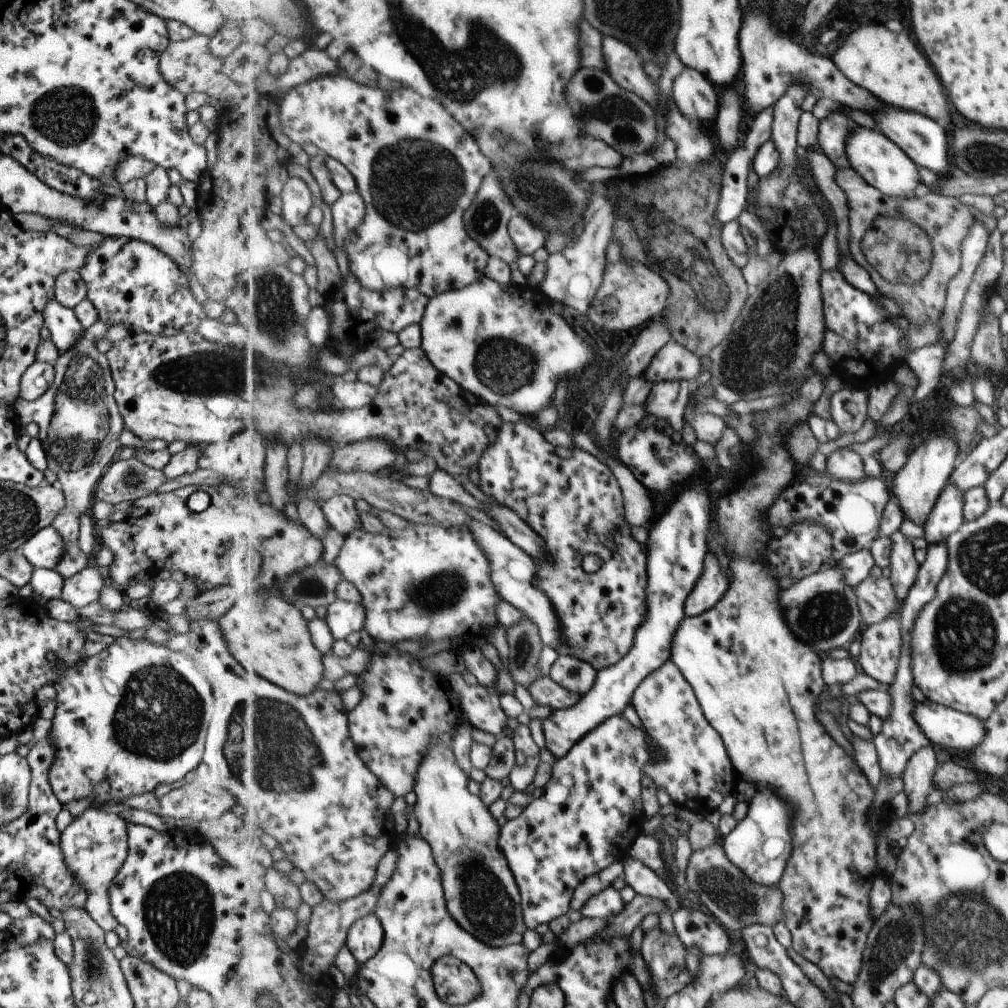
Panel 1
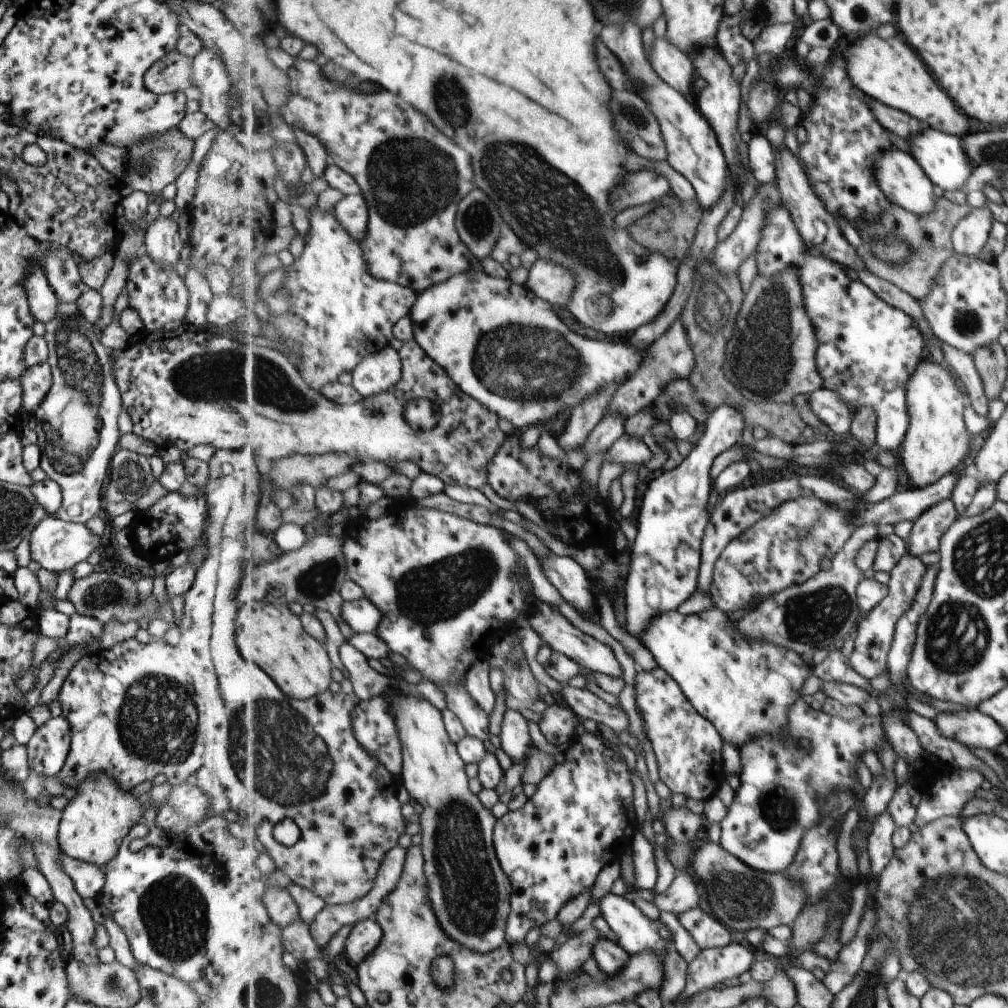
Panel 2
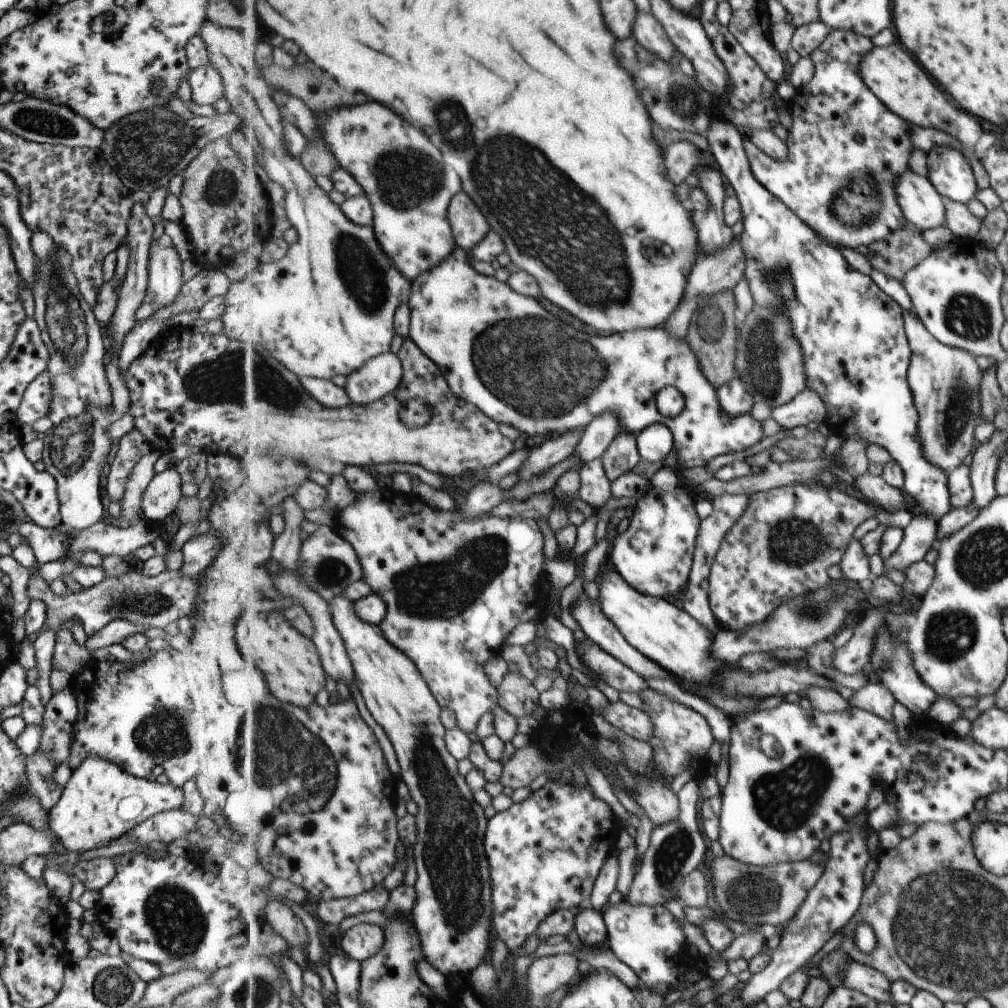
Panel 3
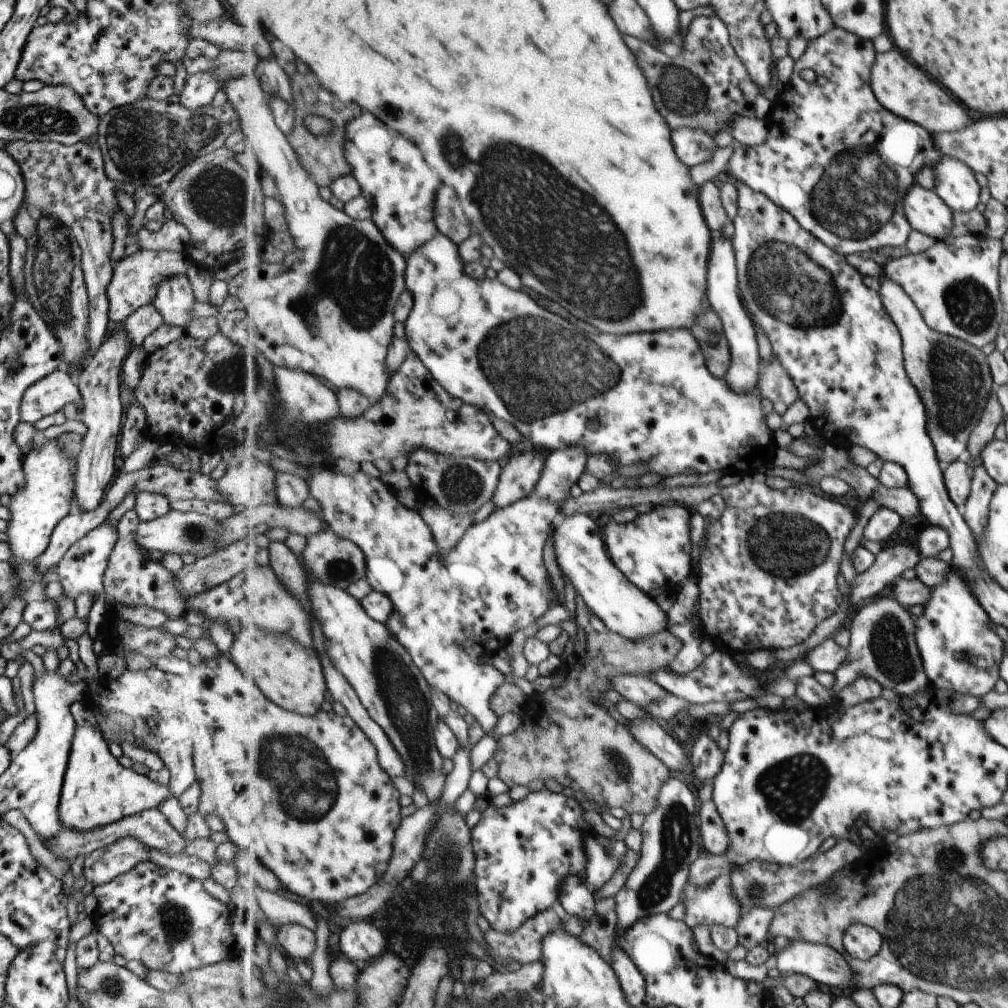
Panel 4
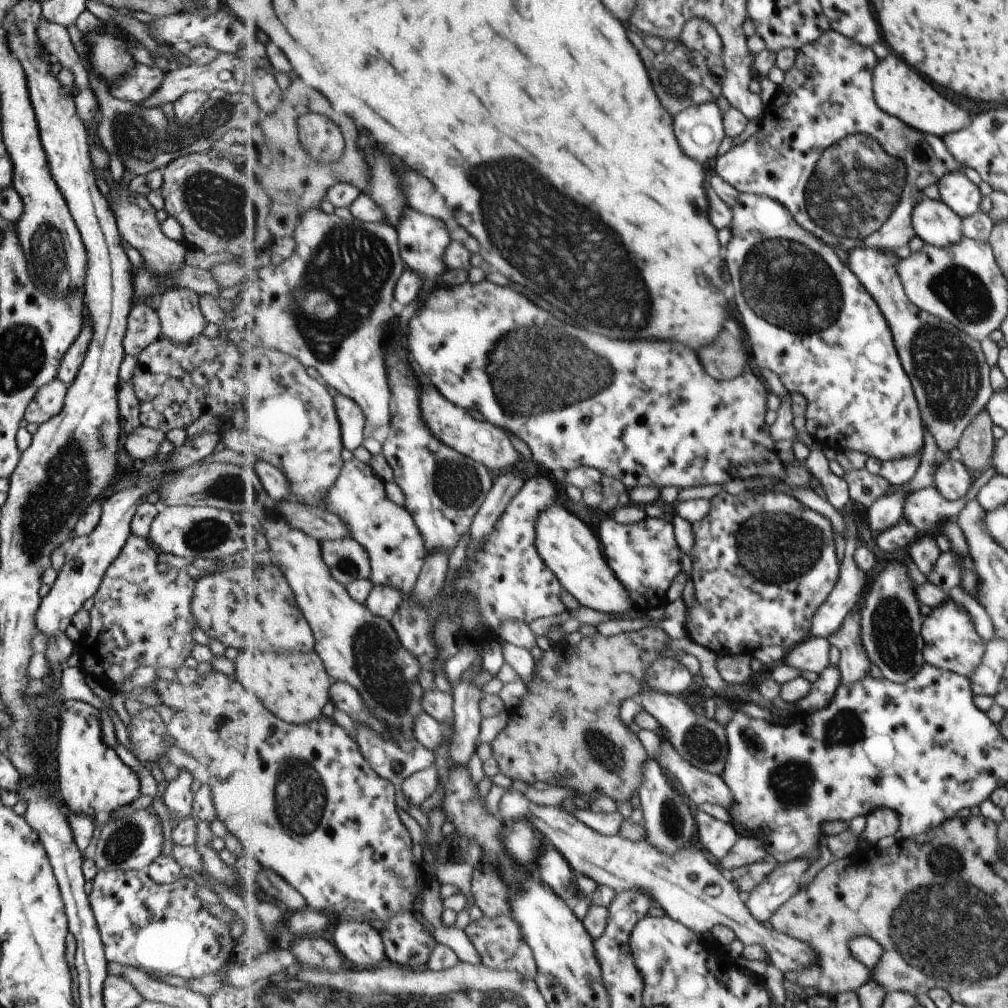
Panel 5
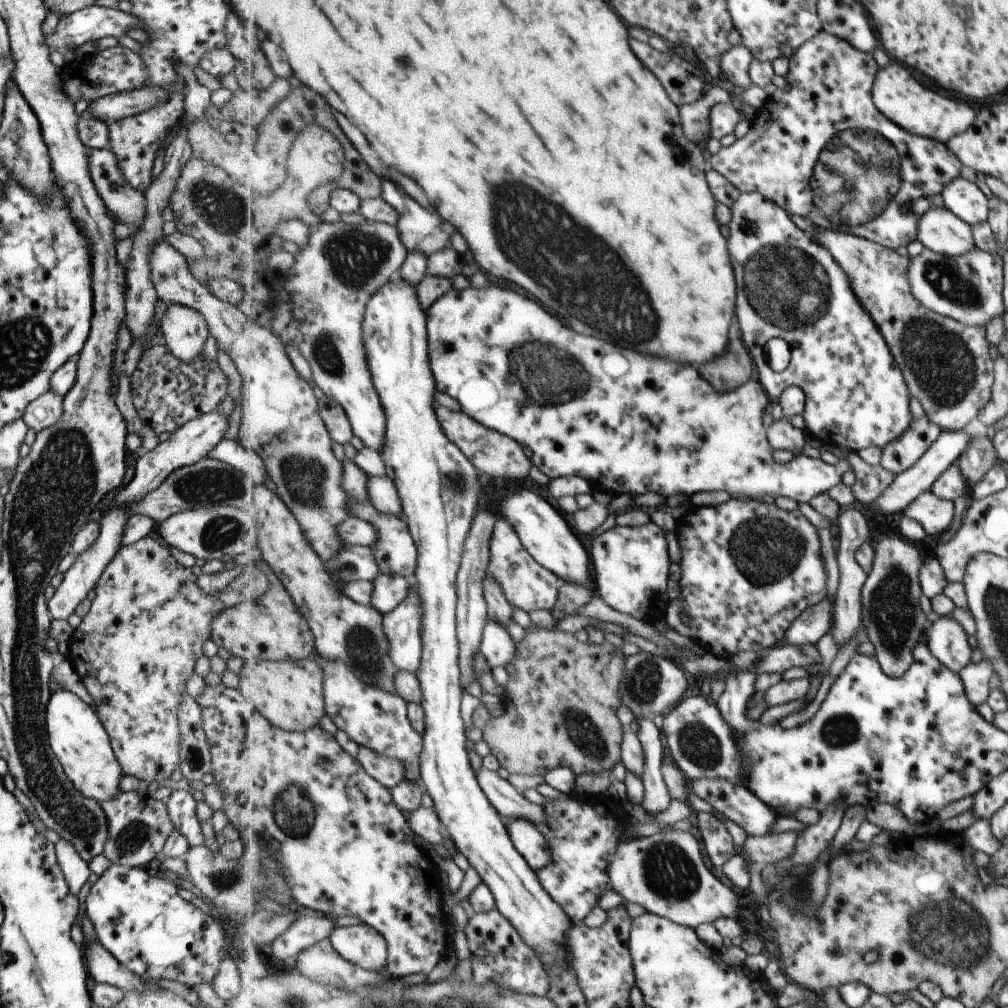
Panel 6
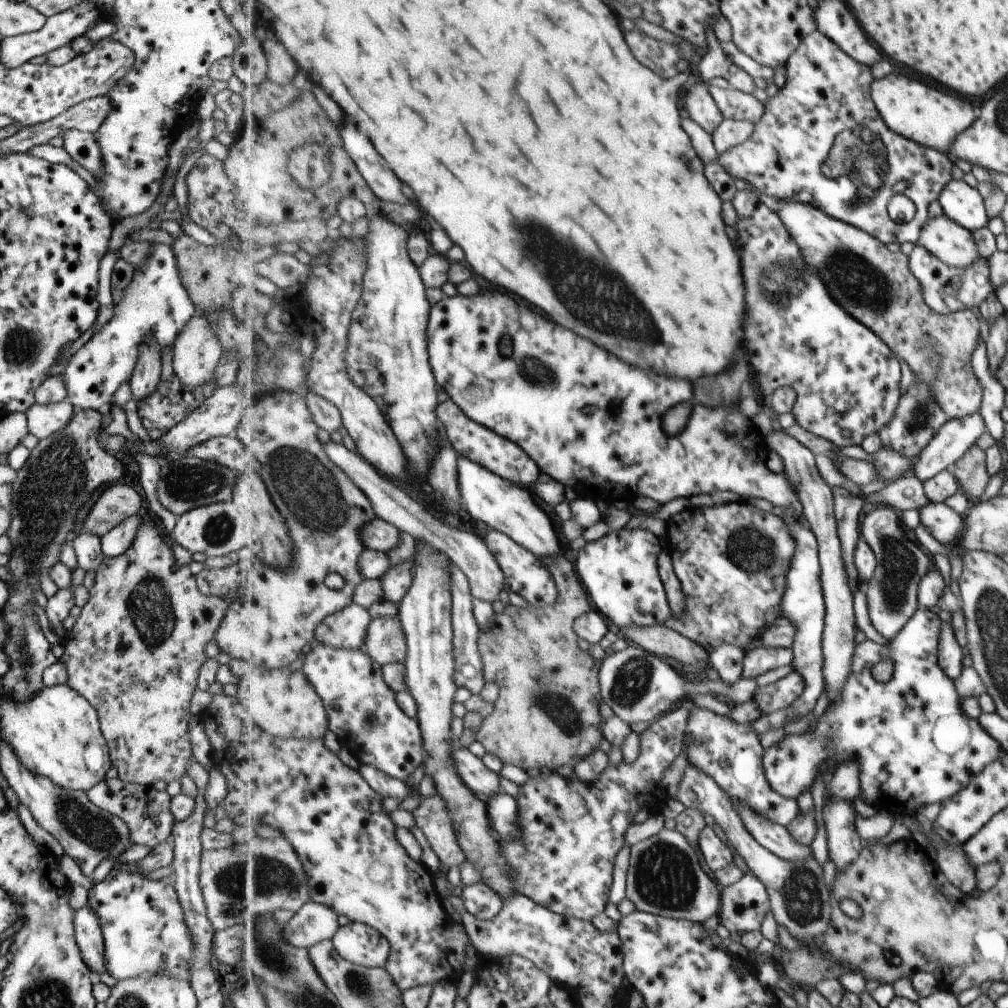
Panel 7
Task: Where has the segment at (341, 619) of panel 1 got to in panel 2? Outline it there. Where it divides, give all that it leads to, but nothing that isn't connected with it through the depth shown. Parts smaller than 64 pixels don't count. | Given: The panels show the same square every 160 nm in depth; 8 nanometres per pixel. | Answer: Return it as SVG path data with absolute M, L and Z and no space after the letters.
M365 597L357 601L345 601L343 618L354 633L375 634L382 615L381 610Z

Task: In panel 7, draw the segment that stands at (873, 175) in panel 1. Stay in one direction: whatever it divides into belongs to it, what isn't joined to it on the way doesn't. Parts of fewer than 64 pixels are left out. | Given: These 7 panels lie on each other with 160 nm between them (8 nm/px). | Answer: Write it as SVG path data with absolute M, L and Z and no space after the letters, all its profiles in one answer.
M943 213L927 218L917 244L952 267L969 266L979 257L970 231Z

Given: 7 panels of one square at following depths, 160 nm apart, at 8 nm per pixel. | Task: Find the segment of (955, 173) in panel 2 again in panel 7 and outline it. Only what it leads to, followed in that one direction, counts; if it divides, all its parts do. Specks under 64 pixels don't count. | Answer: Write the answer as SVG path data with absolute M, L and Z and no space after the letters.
M953 179L944 186L937 201L947 218L968 231L974 231L987 224L988 216L985 216L981 197L980 192L969 188L962 179Z

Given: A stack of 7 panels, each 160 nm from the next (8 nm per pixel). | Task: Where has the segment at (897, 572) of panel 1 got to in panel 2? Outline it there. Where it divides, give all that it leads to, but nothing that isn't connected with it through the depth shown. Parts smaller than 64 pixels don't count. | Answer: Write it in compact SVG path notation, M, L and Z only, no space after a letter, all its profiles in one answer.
M908 553L905 554L890 573L888 596L871 613L867 613L866 616L862 615L860 623L854 631L855 644L849 662L851 662L853 670L857 670L864 678L871 680L872 678L878 678L880 675L887 675L888 657L894 642L897 624L903 614L909 610L925 572L926 567L919 558L909 556Z

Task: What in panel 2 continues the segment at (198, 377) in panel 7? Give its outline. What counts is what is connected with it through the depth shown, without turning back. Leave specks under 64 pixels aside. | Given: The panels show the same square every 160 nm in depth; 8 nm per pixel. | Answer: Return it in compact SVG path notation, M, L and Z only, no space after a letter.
M157 217L143 236L144 252L159 268L174 268L179 258L183 243L179 238L178 228L171 217Z

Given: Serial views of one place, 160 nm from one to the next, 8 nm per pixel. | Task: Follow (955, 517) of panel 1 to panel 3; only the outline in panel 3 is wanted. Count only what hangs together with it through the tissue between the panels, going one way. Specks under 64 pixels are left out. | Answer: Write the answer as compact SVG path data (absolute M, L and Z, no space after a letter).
M913 511L908 525L904 528L904 539L897 552L884 561L883 574L891 568L905 571L910 564L920 561L924 554L936 544L938 526L932 515L921 511Z

